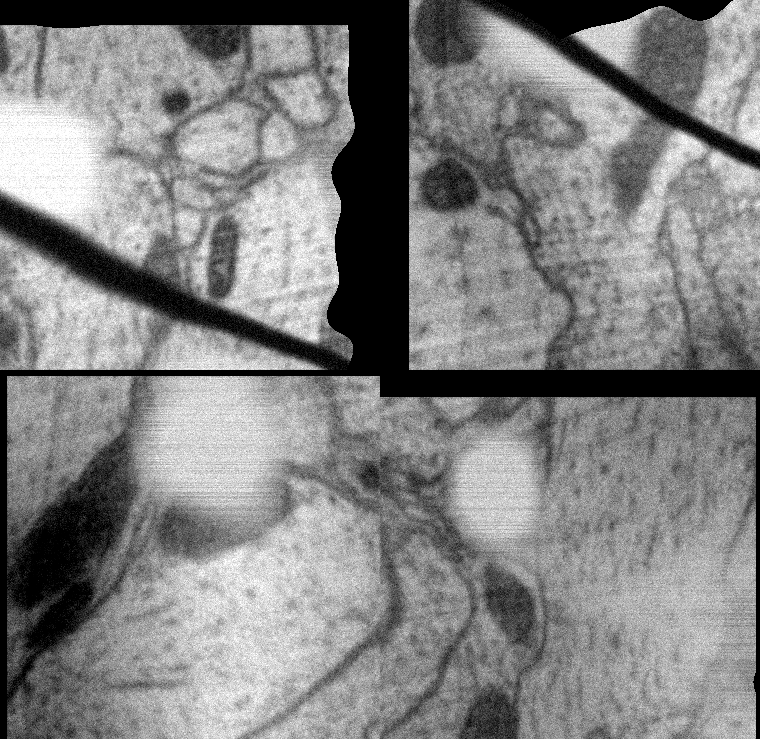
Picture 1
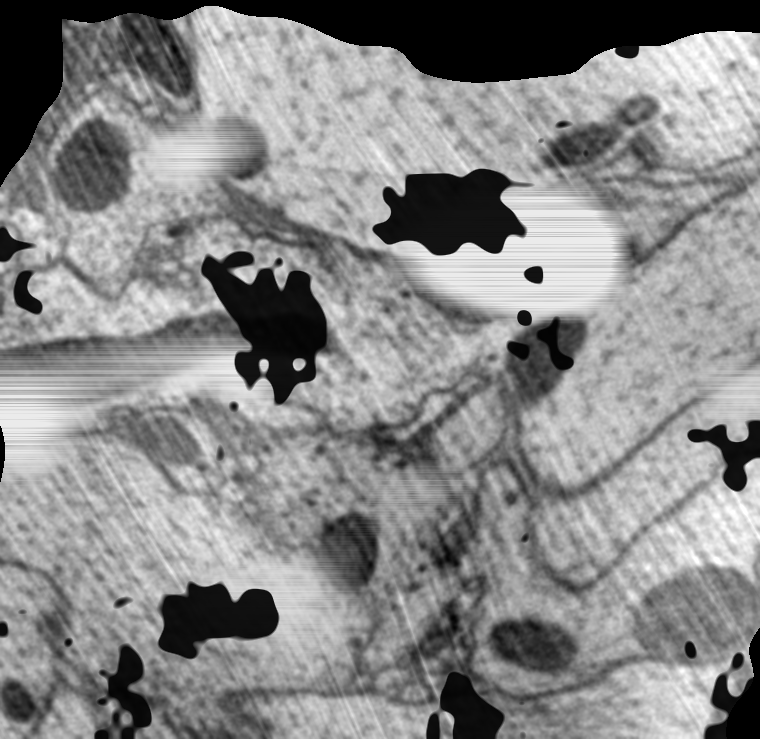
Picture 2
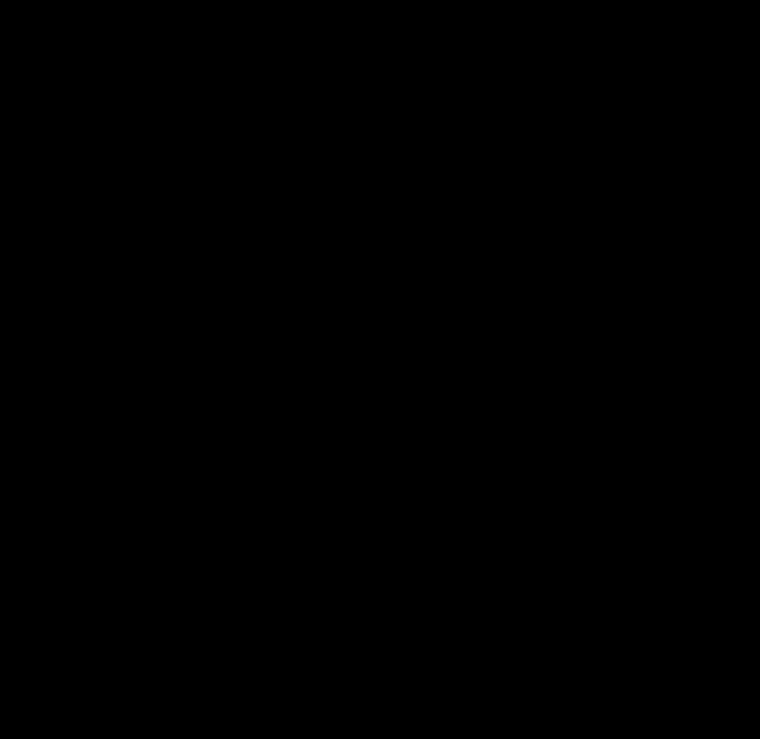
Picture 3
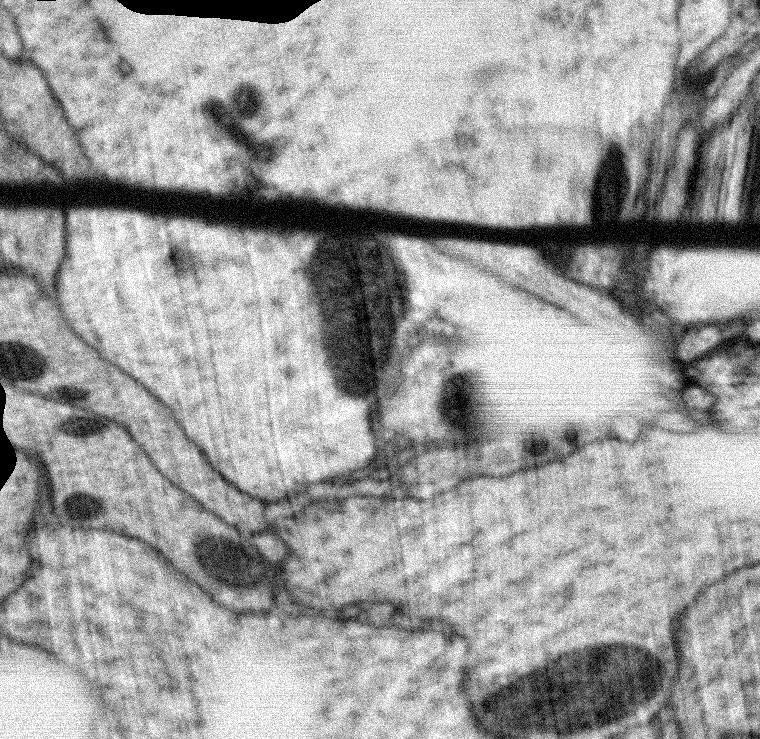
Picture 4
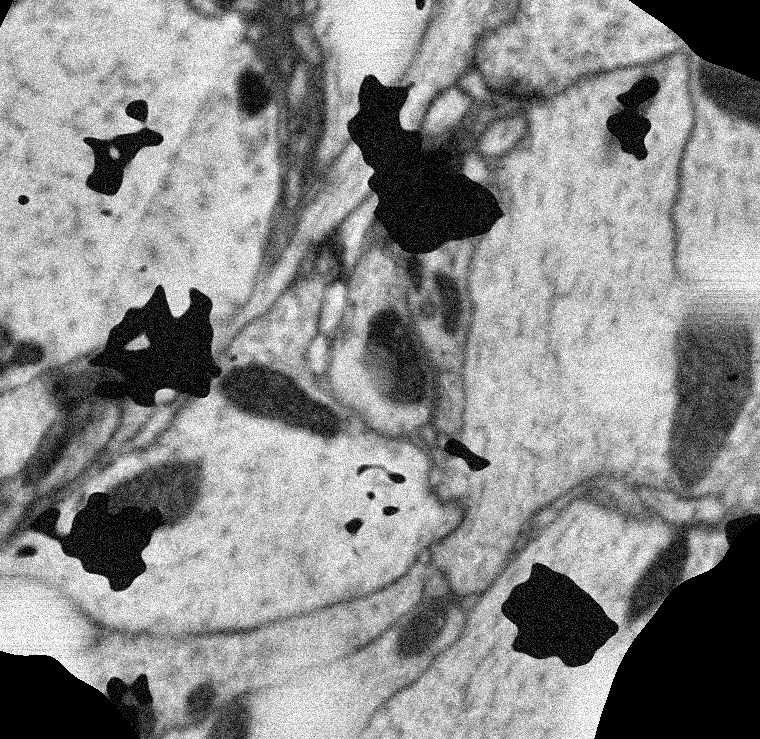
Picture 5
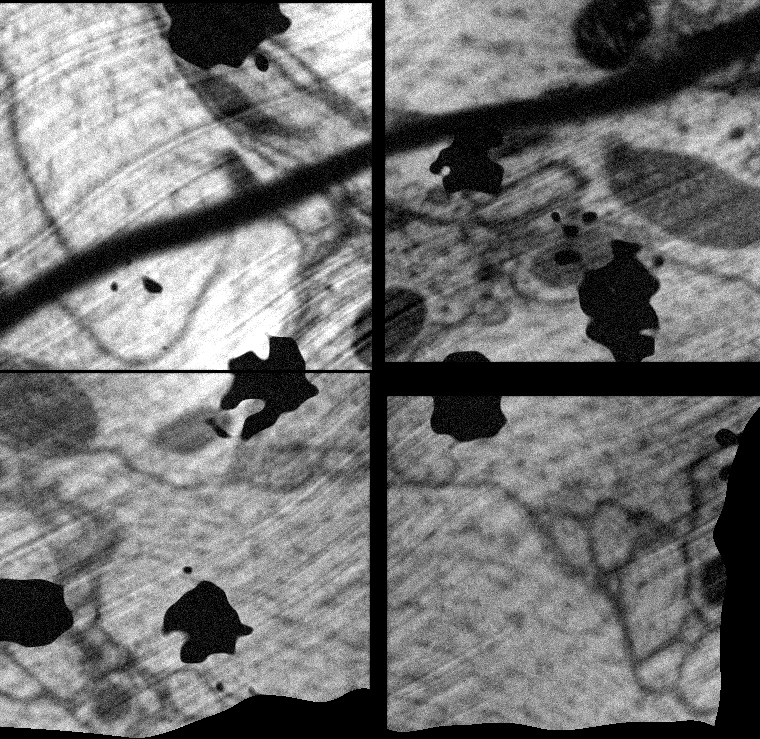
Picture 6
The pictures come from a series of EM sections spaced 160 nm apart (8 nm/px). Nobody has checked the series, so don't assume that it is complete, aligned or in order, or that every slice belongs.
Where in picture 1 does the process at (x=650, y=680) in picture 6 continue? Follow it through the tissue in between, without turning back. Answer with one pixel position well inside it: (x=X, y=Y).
(x=279, y=140)

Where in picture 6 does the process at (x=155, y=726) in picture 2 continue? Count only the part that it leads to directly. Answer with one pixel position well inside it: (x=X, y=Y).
(x=574, y=540)

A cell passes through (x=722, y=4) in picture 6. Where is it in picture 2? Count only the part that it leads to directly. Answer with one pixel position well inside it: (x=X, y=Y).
(x=133, y=87)

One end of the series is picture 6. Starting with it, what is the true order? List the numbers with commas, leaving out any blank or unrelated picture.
6, 2, 1, 4, 5

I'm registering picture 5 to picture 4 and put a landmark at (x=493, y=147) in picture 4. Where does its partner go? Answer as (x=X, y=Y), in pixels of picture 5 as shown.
(x=170, y=194)

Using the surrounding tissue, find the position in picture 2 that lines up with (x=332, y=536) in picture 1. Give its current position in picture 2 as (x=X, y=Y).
(x=550, y=465)

